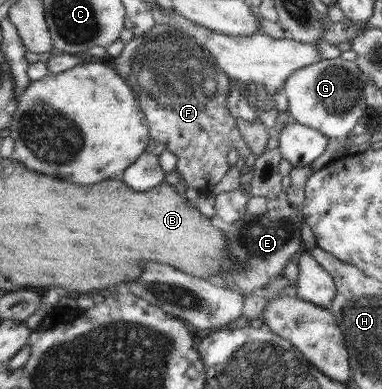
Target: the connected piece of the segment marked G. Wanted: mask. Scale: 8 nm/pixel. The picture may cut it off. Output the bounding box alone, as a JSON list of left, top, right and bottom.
[282,58,366,139]

